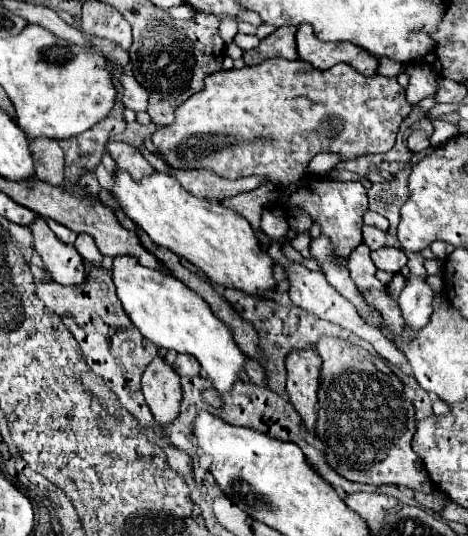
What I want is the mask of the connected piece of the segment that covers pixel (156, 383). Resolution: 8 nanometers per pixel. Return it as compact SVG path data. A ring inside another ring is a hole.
M156 357L146 367L142 375L142 391L158 425L166 427L176 421L182 401L180 377L172 367L164 363L164 359Z

